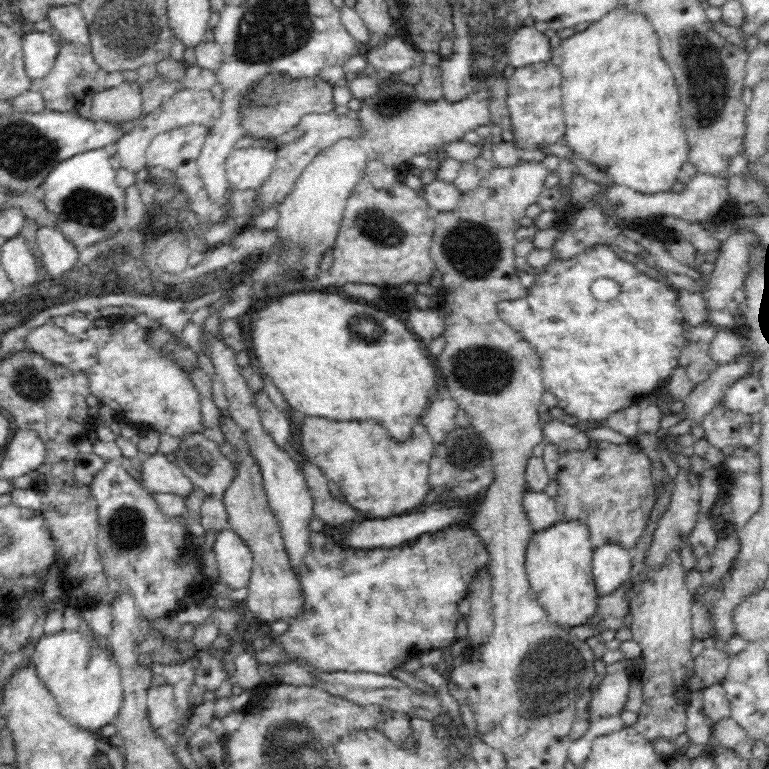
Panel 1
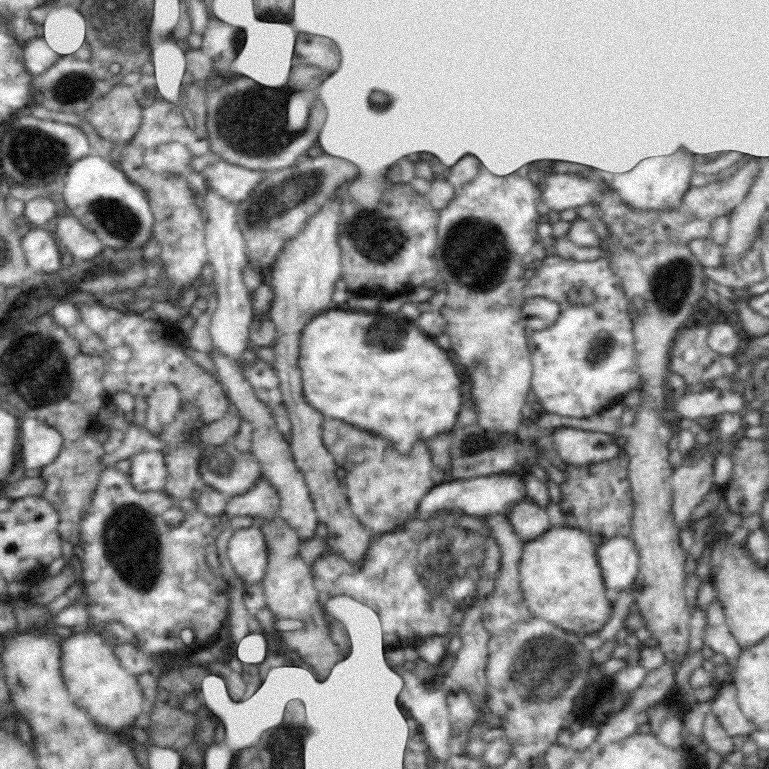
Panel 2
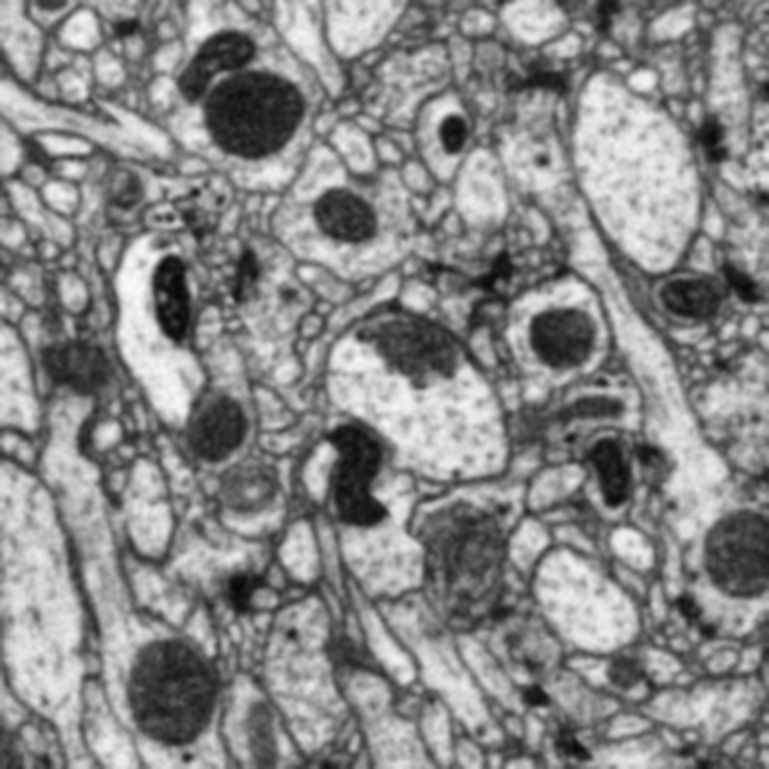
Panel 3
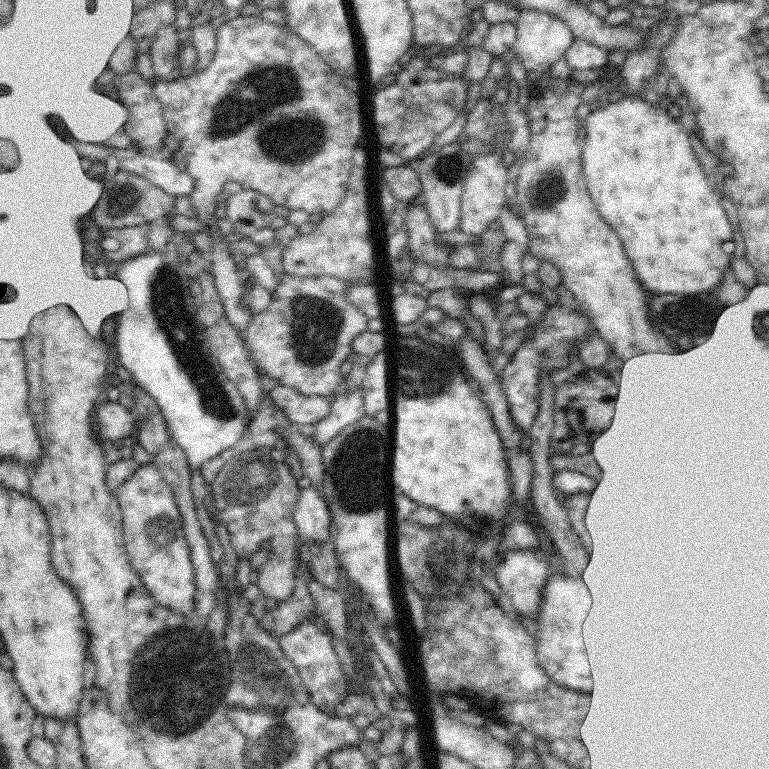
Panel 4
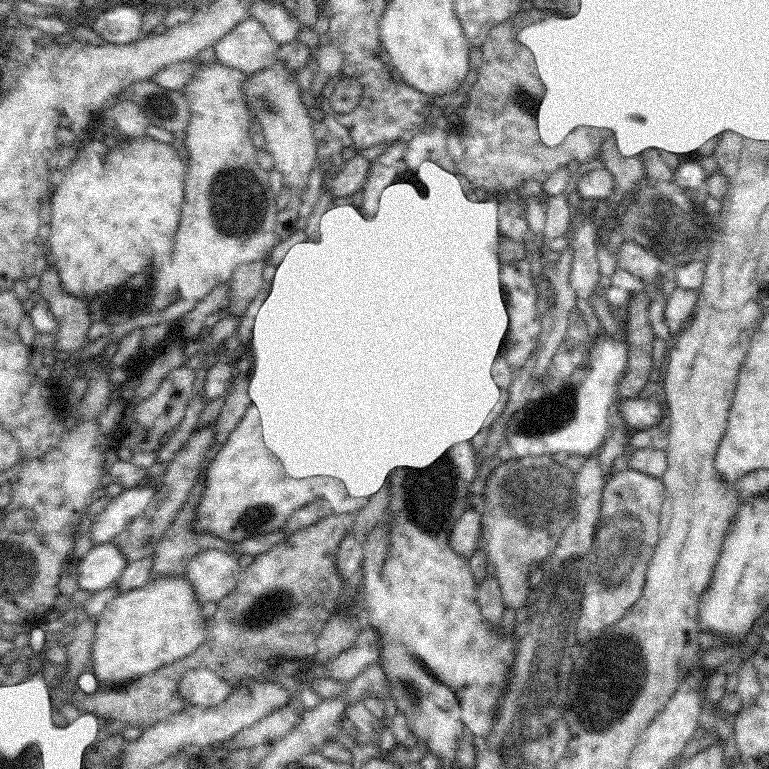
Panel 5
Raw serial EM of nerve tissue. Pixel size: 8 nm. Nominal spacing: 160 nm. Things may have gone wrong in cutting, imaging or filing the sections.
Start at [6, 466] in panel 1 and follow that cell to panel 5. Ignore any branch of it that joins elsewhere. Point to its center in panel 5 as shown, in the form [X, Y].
[639, 415]

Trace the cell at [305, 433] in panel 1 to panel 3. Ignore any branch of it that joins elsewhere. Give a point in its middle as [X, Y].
[384, 531]

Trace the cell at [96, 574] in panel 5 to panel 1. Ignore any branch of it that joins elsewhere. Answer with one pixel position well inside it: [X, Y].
[612, 563]

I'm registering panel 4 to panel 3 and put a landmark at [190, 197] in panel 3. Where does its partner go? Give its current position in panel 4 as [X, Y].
[217, 218]

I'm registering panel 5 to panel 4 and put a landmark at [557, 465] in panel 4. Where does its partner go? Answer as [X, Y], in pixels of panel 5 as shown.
[177, 471]

